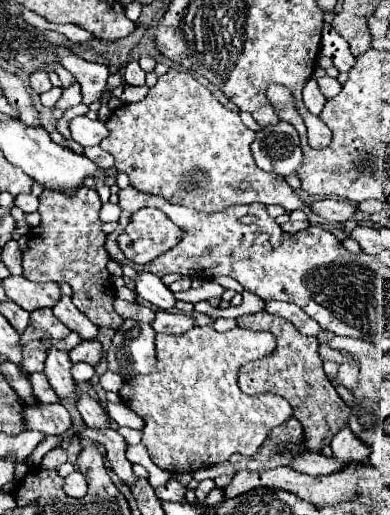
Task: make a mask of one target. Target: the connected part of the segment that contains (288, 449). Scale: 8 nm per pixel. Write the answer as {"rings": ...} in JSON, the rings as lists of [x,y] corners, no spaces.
{"rings":[[[290,417],[286,423],[274,427],[262,447],[252,457],[244,455],[232,455],[230,463],[236,471],[264,471],[274,469],[280,465],[290,465],[298,455],[306,453],[304,445],[304,429],[302,423],[294,417]]]}

